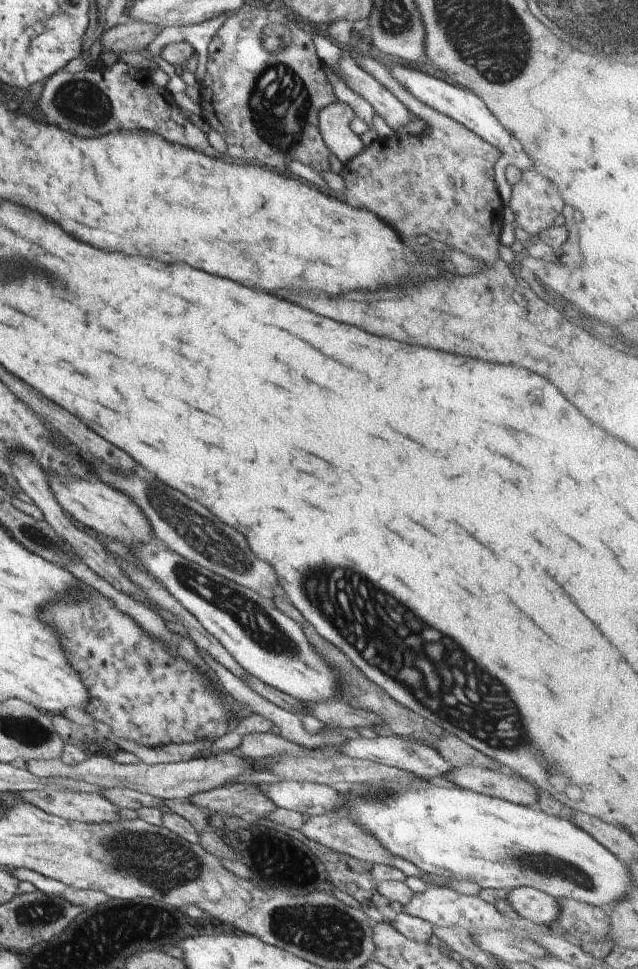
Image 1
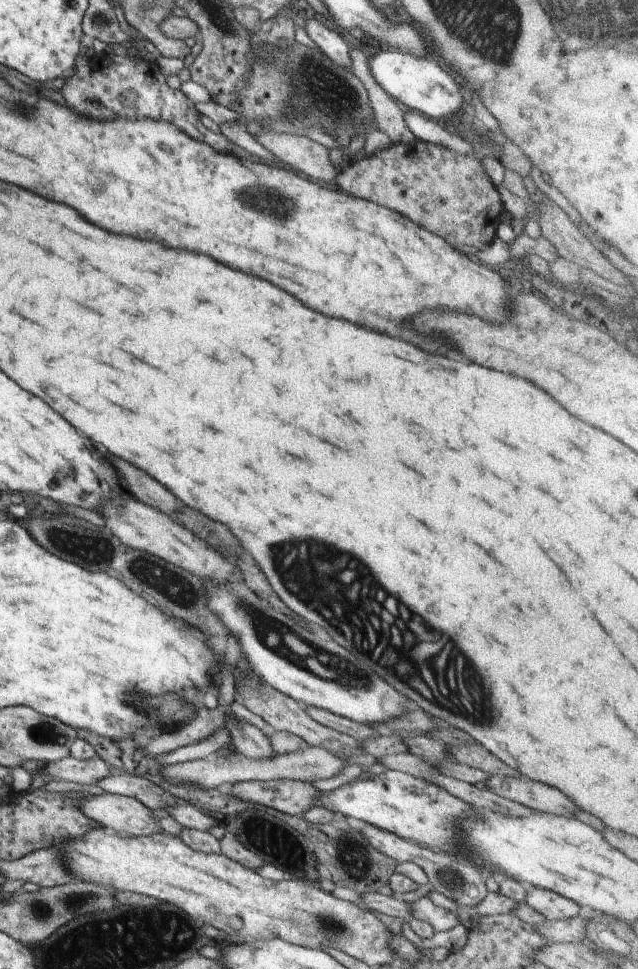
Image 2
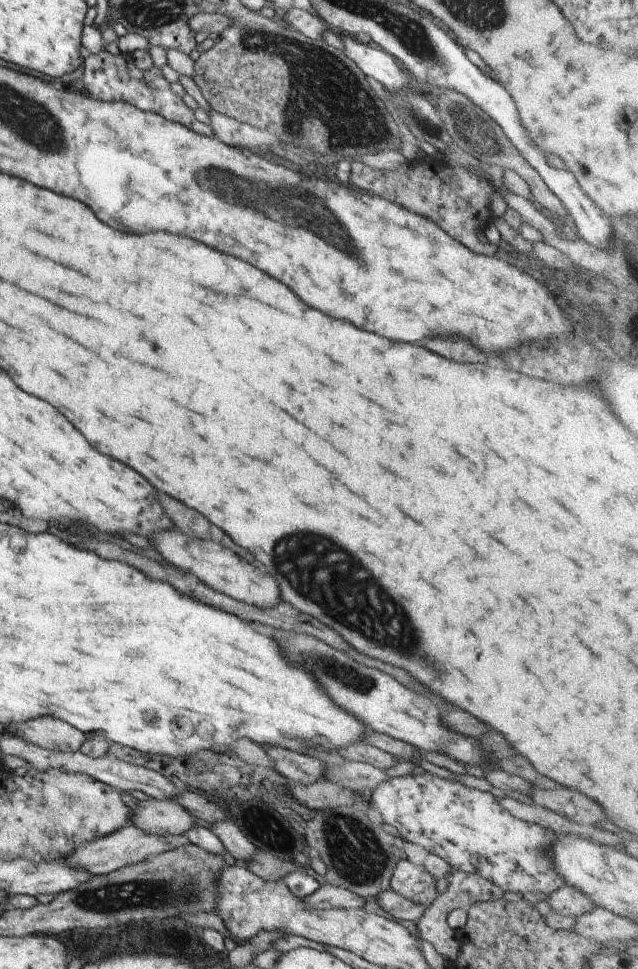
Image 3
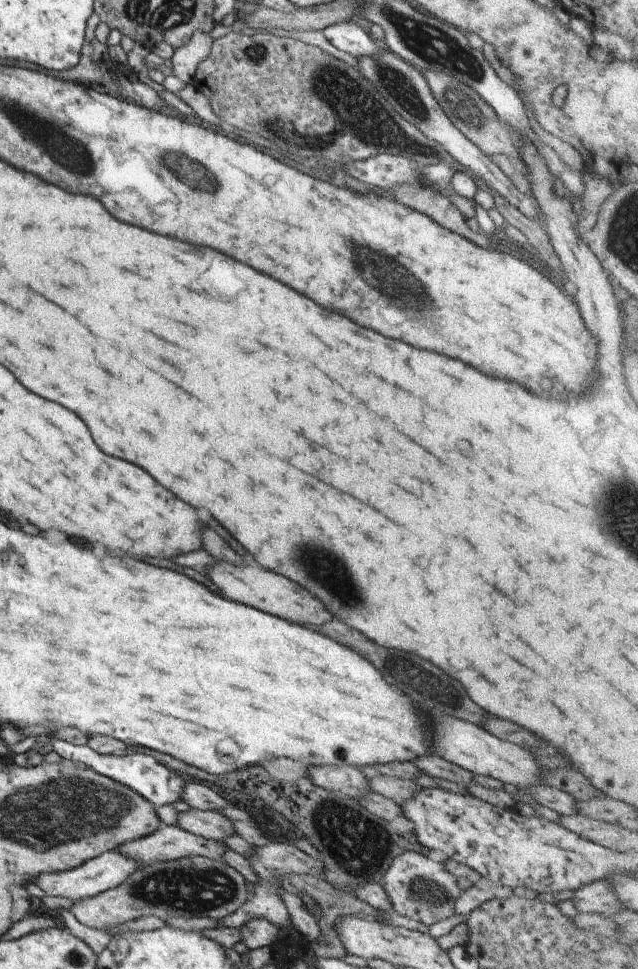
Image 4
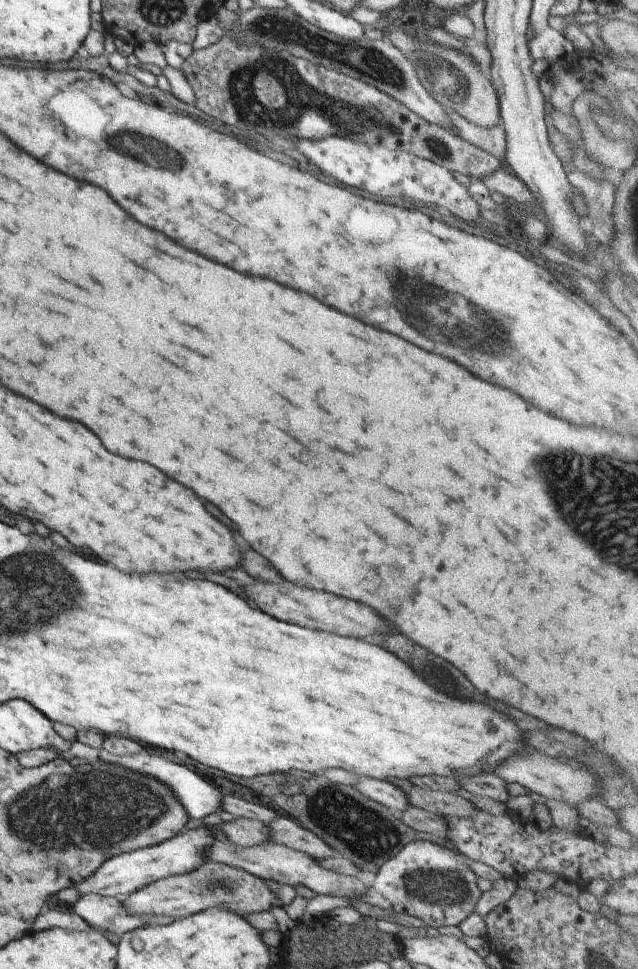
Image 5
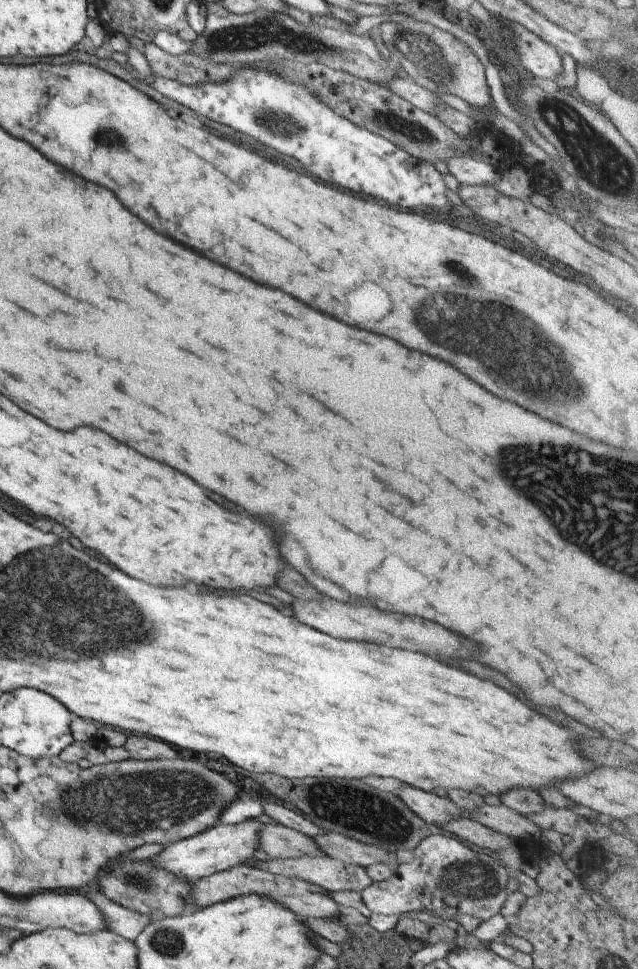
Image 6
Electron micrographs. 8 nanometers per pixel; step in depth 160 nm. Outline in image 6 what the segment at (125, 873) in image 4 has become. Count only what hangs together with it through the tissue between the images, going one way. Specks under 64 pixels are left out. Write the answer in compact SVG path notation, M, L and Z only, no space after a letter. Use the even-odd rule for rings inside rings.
M253 819L234 825L217 822L210 829L165 846L165 850L156 854L151 860L156 867L172 872L180 879L196 881L200 878L207 878L228 868L243 865L253 858L253 852L260 848L261 829L262 824Z

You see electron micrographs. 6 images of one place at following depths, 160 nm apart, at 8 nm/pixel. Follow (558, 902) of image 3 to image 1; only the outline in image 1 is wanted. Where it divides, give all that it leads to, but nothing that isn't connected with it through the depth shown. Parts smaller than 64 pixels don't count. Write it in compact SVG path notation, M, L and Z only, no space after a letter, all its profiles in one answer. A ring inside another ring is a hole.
M515 887L507 892L506 899L519 917L537 924L551 926L560 913L557 899L536 888Z

